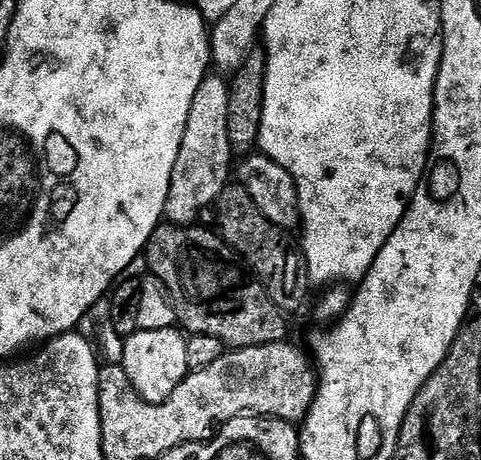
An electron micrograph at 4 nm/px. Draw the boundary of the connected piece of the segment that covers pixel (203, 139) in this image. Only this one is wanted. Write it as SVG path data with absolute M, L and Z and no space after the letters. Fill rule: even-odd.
M205 79L199 86L191 102L183 127L179 132L179 143L175 148L177 161L172 161L171 171L167 176L165 193L164 219L178 226L193 226L198 223L204 208L209 208L221 192L221 171L229 160L228 116L229 89L226 81ZM185 127L185 129L183 129ZM181 140L181 145L180 144Z

